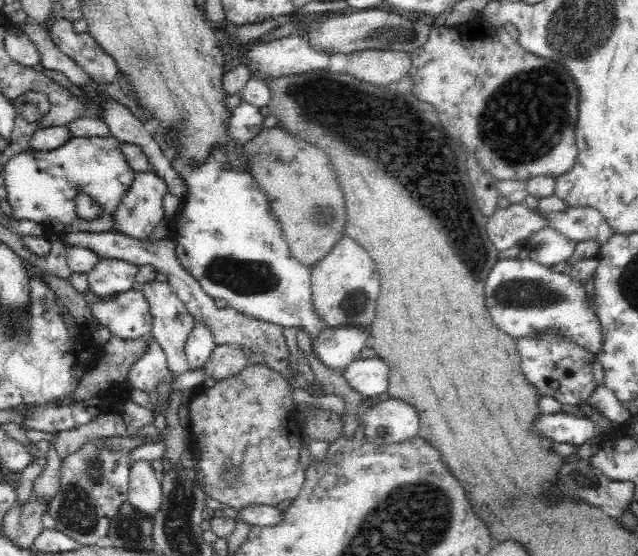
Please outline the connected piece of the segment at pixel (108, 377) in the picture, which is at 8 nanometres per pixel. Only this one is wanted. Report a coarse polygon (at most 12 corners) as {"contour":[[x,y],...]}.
{"contour":[[112,336],[83,375],[74,402],[121,386],[150,336]]}

